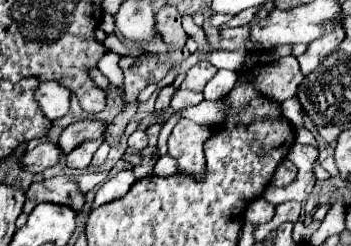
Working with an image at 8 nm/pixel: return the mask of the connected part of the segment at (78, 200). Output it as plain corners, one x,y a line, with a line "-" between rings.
53,177
53,179
43,179
39,183
33,183
27,191
27,201
23,211
31,213
35,205
43,201
53,201
59,205
69,205
71,209
79,211
85,203
83,193
79,193
77,185
67,179
67,177

